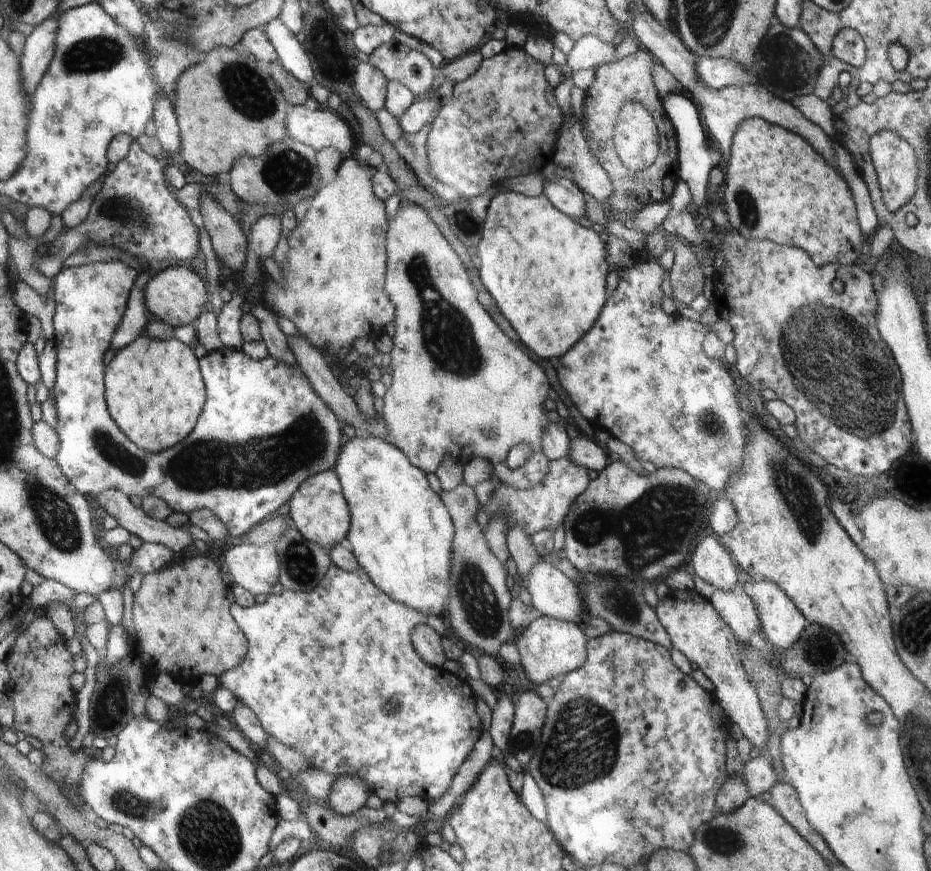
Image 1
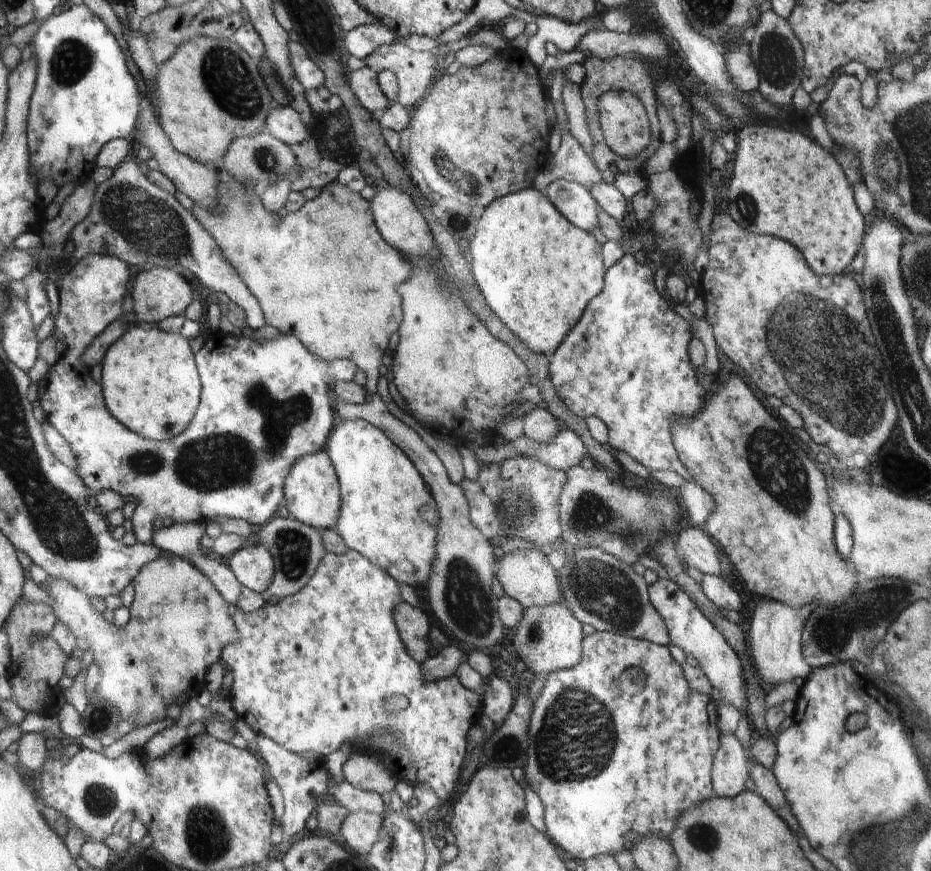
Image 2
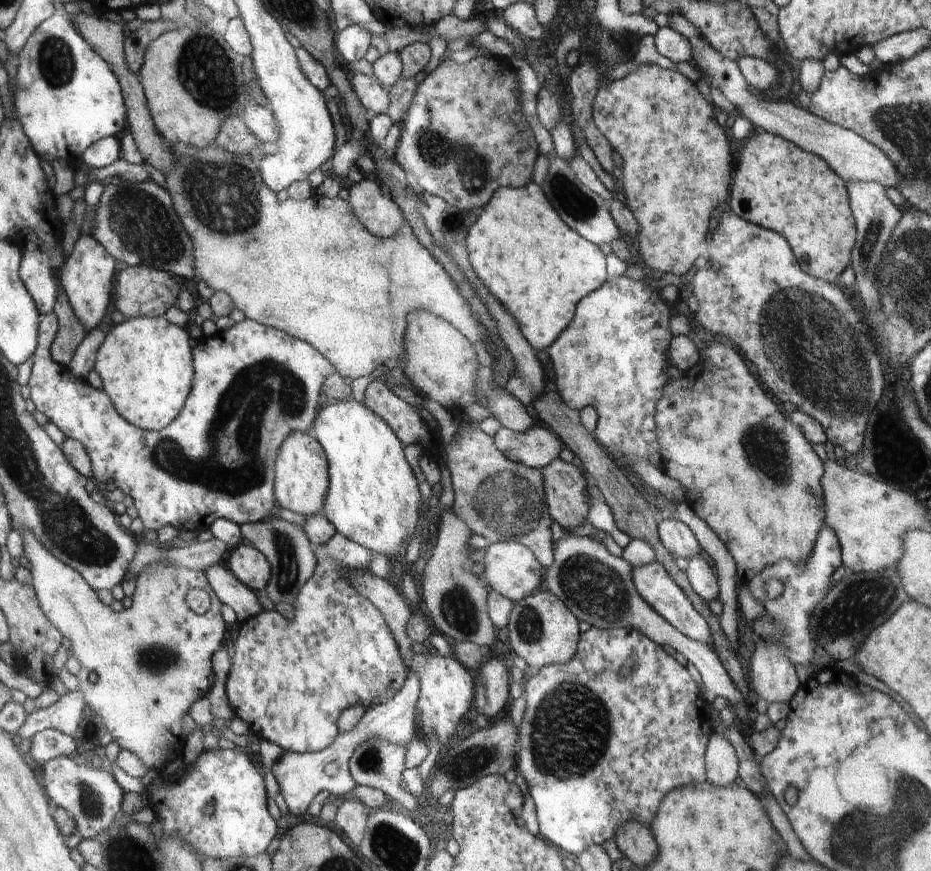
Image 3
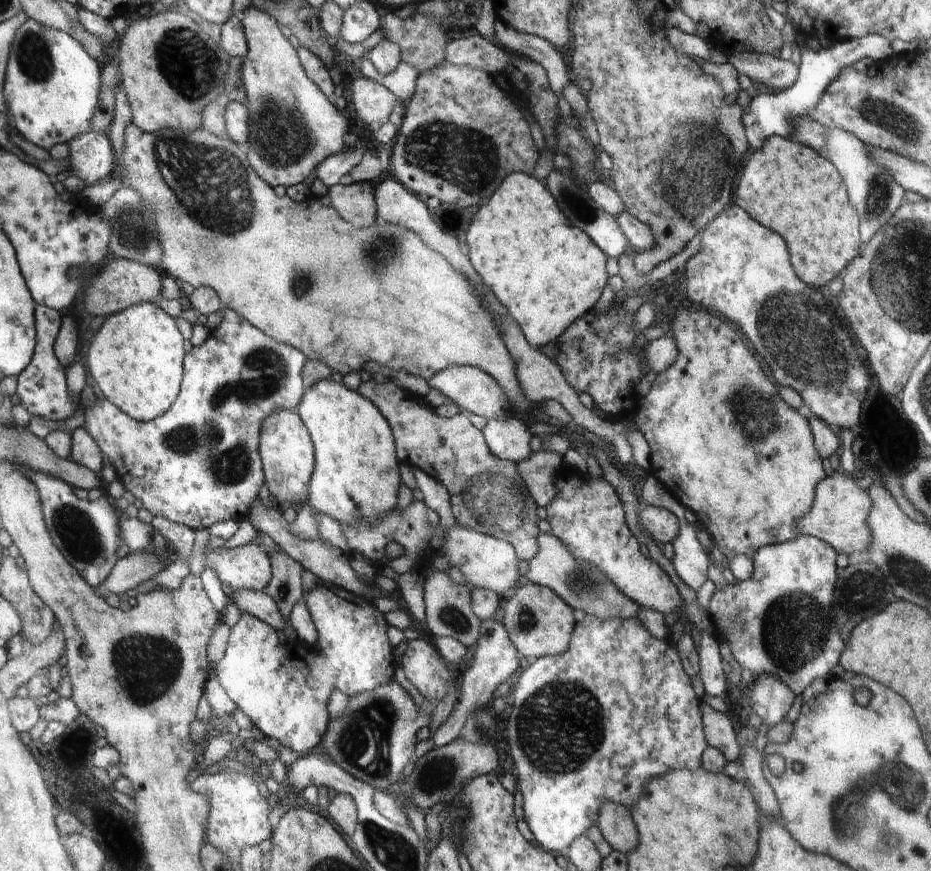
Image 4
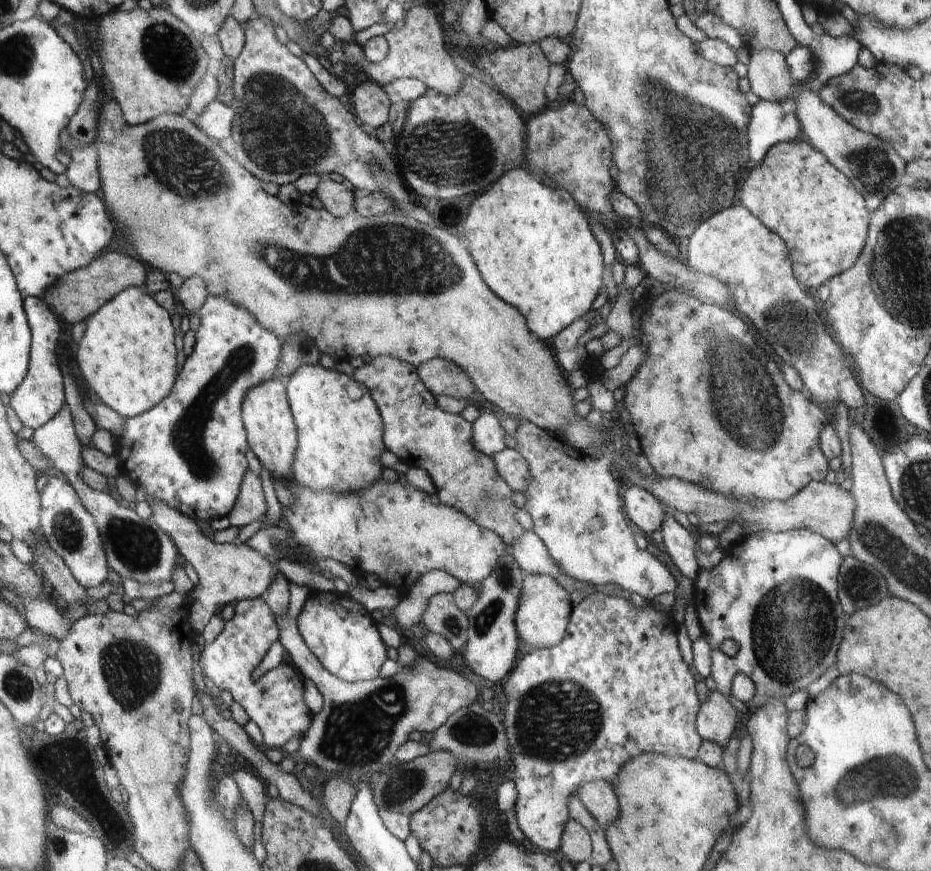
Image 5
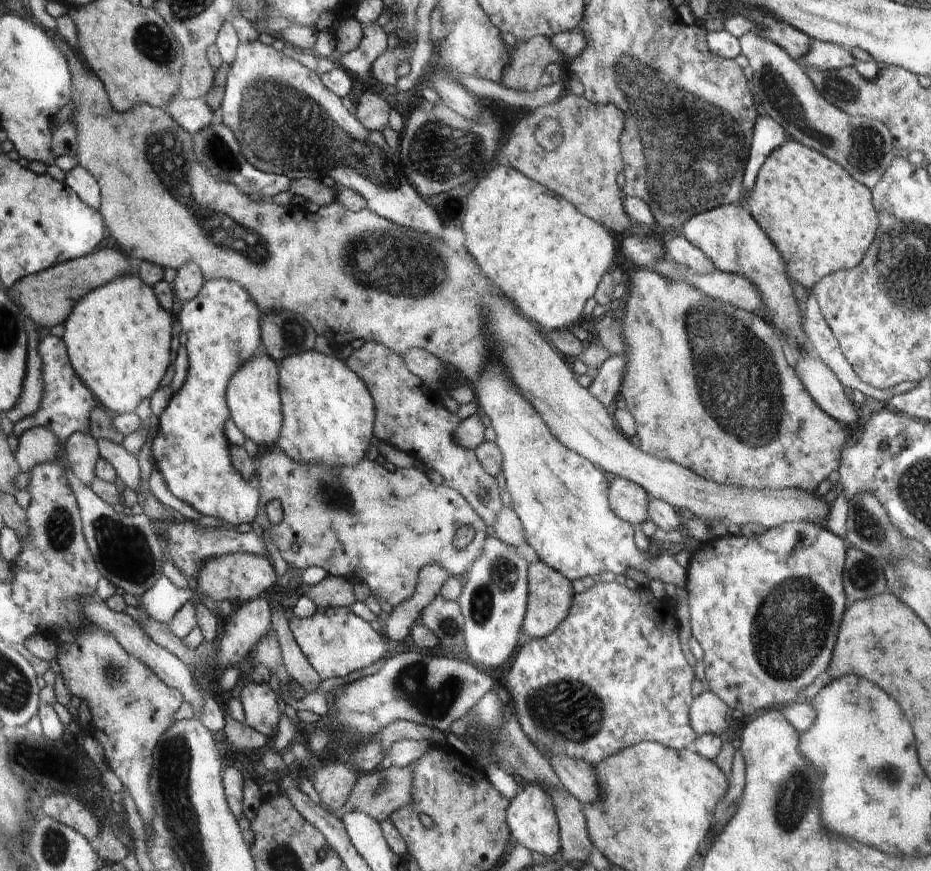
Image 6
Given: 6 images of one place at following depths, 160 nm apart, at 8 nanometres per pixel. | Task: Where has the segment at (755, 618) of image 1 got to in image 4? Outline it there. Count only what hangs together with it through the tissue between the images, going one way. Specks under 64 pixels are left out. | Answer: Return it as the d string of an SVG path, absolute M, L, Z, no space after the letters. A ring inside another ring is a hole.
M679 525L684 526L684 530L680 530L680 538L675 538L672 542L675 554L671 561L684 584L697 591L708 580L710 561L696 539L697 526Z

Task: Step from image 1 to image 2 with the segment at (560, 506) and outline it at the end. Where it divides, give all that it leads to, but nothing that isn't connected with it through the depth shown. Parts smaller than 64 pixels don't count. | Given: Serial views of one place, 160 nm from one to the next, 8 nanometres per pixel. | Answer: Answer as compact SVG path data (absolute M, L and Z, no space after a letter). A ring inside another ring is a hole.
M520 457L502 460L497 464L480 463L478 478L472 481L464 478L458 484L464 494L471 512L471 522L487 538L521 538L533 544L534 549L542 554L550 554L552 549L562 539L562 523L560 522L560 494L563 493L564 486L568 481L566 471L554 470L548 464L536 462L532 458Z

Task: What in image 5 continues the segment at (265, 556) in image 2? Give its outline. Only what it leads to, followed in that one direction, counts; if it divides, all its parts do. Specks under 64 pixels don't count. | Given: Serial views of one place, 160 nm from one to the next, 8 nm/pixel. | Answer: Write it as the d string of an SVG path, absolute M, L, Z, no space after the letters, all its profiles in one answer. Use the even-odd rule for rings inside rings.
M148 501L153 512L151 517L156 524L167 532L177 546L178 552L186 558L188 564L196 570L199 576L198 588L190 592L195 598L193 605L193 623L195 629L202 632L207 622L215 616L218 606L235 604L236 600L257 599L266 590L271 588L273 581L272 566L266 562L264 556L260 556L258 550L246 543L216 543L210 537L206 537L198 527L198 522L180 511L160 501Z

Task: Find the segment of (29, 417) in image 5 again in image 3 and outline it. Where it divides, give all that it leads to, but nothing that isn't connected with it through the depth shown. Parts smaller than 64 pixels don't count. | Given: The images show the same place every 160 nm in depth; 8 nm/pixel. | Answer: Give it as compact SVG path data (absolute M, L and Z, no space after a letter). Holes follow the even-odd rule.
M54 312L43 316L40 323L39 349L35 354L35 364L33 366L33 374L30 379L30 387L32 388L32 399L34 400L38 410L43 412L48 420L60 427L60 432L65 437L73 438L83 444L90 456L91 479L93 485L107 484L114 482L114 486L120 488L126 496L133 498L138 516L144 524L145 530L158 530L163 526L173 526L179 533L182 531L198 531L204 532L208 530L212 522L216 518L226 518L232 520L238 525L257 523L264 519L264 516L274 508L274 460L277 460L281 452L283 442L291 436L292 433L308 433L316 422L318 406L322 406L322 394L324 382L329 375L338 374L337 368L333 364L328 364L324 360L324 356L320 352L316 352L310 344L296 340L284 331L268 328L252 319L244 318L235 326L228 330L218 332L217 335L203 337L196 344L196 384L192 394L186 400L184 406L184 414L180 414L180 422L176 422L176 426L168 426L168 430L145 431L140 427L129 423L122 415L118 416L116 408L112 406L110 398L106 396L104 390L96 390L86 379L74 376L67 365L61 365L53 357L53 344L60 330L60 319Z

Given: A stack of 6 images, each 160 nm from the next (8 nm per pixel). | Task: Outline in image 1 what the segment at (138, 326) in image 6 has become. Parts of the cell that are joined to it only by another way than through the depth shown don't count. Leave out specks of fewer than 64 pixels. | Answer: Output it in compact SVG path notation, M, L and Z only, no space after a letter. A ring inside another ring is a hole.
M142 334L128 346L121 348L110 361L105 374L106 399L111 417L118 424L120 430L136 446L146 452L162 452L166 448L172 448L180 440L184 440L194 424L196 418L202 412L204 406L204 382L198 368L198 358L194 356L192 348L172 337L170 340L156 340Z

